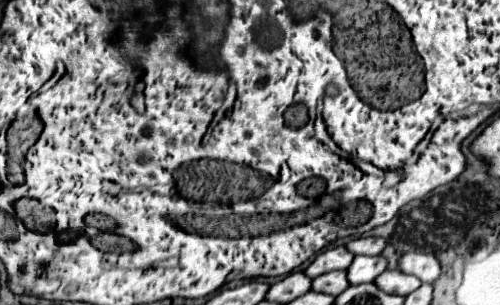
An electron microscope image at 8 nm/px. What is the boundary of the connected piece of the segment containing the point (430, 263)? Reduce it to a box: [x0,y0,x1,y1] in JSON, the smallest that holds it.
[400,251,442,283]

